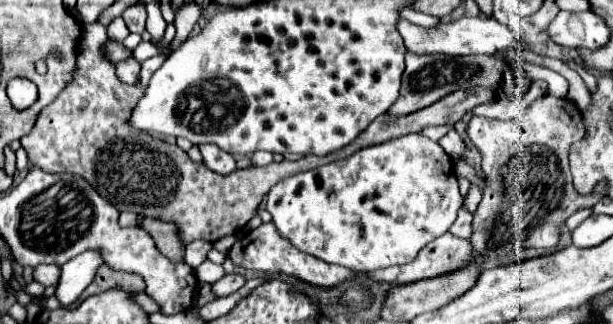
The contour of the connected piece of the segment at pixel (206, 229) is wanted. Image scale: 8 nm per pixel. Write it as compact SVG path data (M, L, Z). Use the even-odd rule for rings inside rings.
M100 22L90 24L90 28L82 28L76 62L78 72L74 72L74 80L52 104L42 108L32 132L24 136L20 144L26 150L32 166L42 168L44 172L70 172L82 176L94 184L100 196L106 196L106 200L110 200L120 212L136 212L140 218L162 216L162 220L174 220L184 244L194 240L216 242L222 236L244 228L248 220L256 216L262 198L282 178L318 168L338 158L346 158L364 146L374 146L390 138L420 132L426 126L454 124L474 106L498 100L488 88L454 92L454 96L446 96L446 100L438 100L438 104L422 108L414 114L378 116L378 120L374 120L370 128L366 128L366 132L354 140L354 144L348 144L338 152L326 156L304 156L296 162L272 162L266 168L246 168L236 170L230 176L218 176L204 164L192 162L178 146L166 144L146 132L126 128L126 116L130 116L130 108L134 108L134 104L144 96L144 90L118 80L116 66L106 60L104 54L106 40L106 28Z

